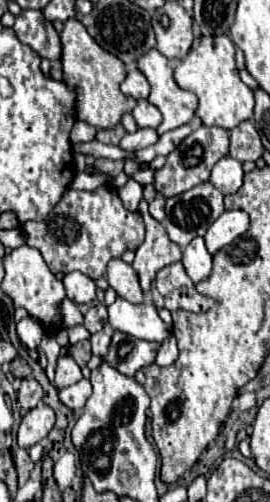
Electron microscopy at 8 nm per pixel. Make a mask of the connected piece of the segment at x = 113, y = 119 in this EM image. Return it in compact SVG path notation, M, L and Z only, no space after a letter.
M70 18L64 24L60 40L62 40L64 82L78 88L76 116L92 124L94 128L114 128L120 122L120 116L136 106L134 98L128 98L120 92L120 84L126 78L126 66L114 54L98 46L96 40L86 32L86 28L76 18Z

